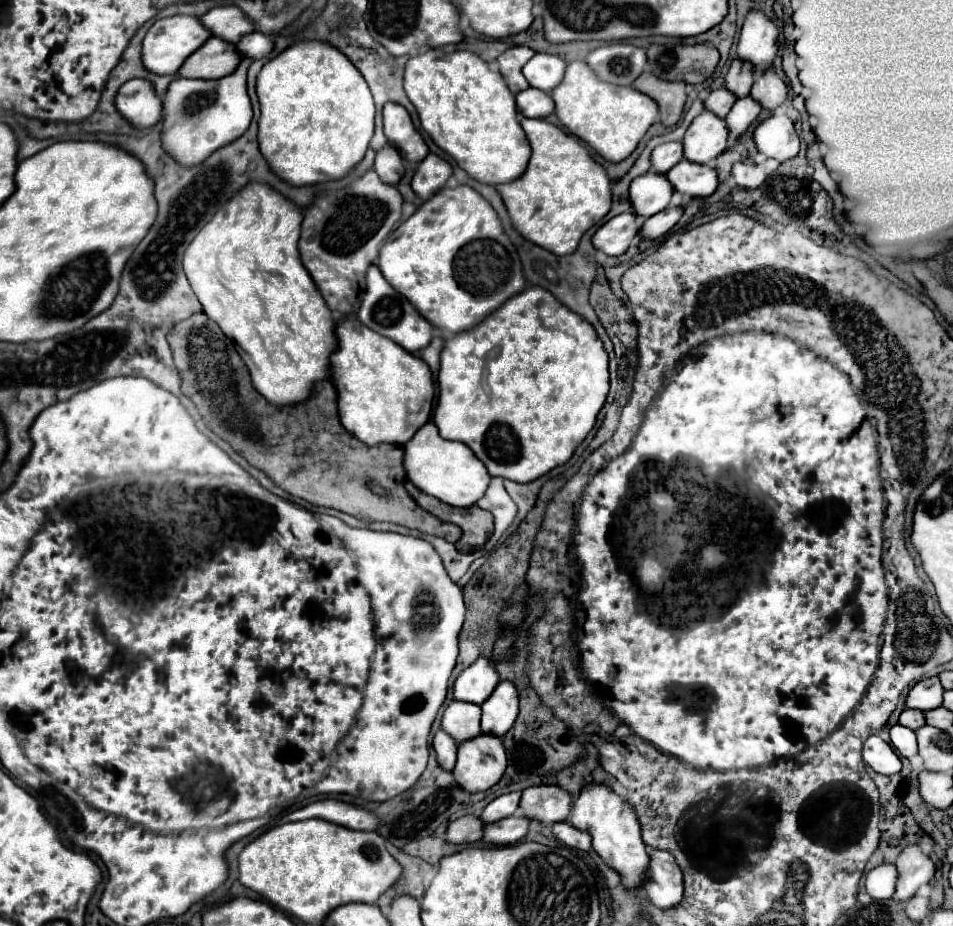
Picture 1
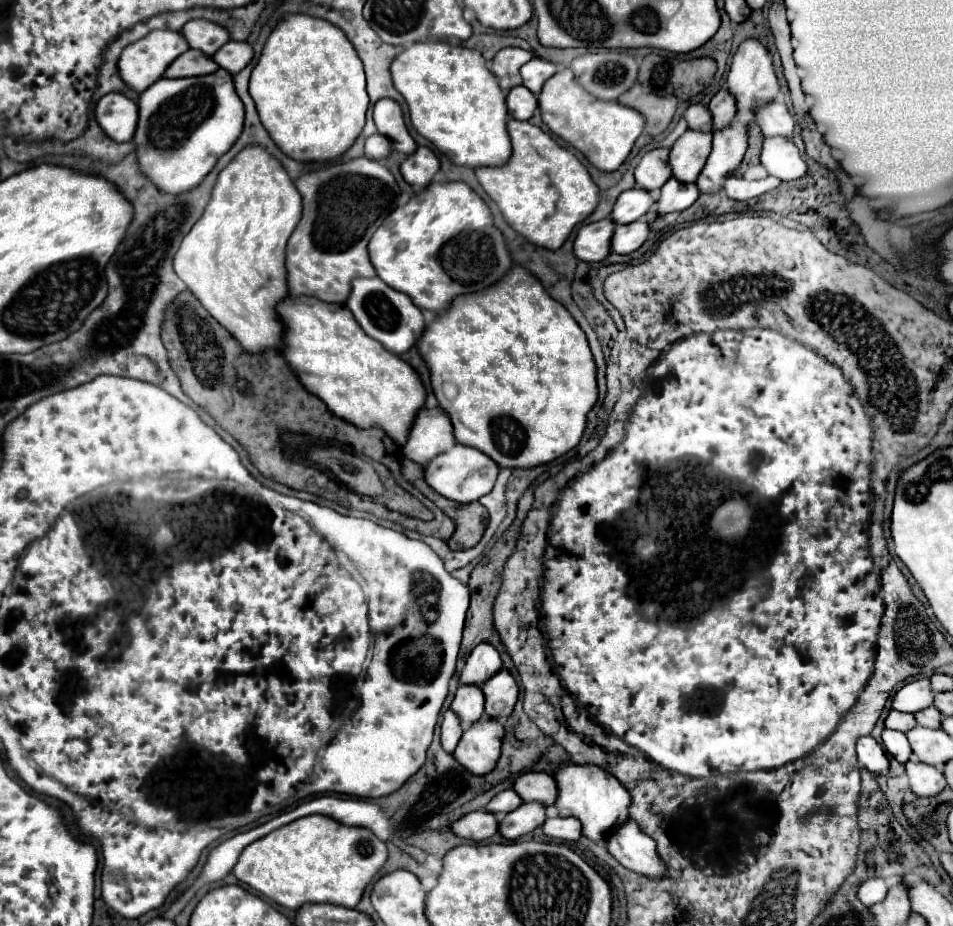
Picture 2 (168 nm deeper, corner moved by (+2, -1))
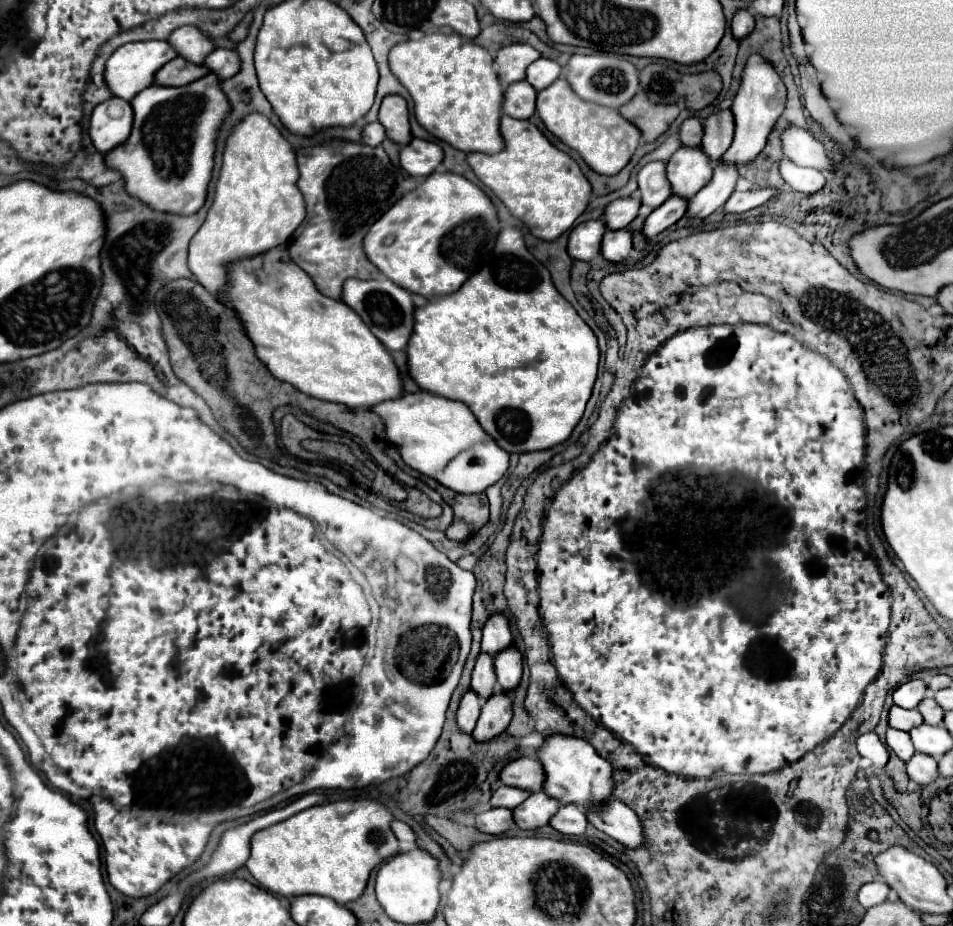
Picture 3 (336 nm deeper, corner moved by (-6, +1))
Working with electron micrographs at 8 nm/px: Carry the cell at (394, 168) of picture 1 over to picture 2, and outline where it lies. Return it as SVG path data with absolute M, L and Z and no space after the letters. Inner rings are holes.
M370 135L364 145L364 153L368 159L386 159L390 155L390 141L384 135Z

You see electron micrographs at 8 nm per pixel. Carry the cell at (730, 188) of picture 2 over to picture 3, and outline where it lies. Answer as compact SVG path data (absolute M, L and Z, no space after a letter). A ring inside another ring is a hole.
M766 187L766 189L750 189L750 191L734 191L732 197L724 203L726 213L746 213L762 203L766 203L770 197L776 195L776 189Z

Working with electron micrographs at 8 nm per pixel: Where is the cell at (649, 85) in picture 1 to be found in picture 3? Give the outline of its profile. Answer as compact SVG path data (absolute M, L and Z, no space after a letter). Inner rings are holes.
M638 93L636 97L632 97L632 101L620 107L620 113L636 127L640 127L644 141L650 143L668 131L670 123L678 117L680 109L676 105L650 103L644 93Z

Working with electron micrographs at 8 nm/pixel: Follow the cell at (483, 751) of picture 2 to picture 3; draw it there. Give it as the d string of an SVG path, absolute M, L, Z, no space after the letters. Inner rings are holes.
M504 693L492 695L492 699L488 699L482 707L482 713L476 723L476 729L472 731L472 737L478 743L492 741L494 737L498 737L508 729L510 721L512 721L512 699Z

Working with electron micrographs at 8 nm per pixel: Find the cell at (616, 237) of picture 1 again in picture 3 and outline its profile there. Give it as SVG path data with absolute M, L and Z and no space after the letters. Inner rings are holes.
M602 219L580 223L572 229L568 239L568 253L580 261L592 261L600 255L600 243L606 233L606 223Z

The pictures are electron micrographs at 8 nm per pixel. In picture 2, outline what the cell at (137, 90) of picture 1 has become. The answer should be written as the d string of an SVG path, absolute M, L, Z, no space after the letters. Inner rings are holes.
M108 93L96 103L96 121L100 129L116 143L134 137L138 121L138 105L122 93Z

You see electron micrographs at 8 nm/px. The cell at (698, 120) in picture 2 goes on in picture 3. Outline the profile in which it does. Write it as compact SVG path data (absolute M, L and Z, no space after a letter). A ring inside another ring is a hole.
M688 117L680 127L682 145L696 147L696 145L700 145L702 135L704 135L704 127L702 127L702 121L698 117Z

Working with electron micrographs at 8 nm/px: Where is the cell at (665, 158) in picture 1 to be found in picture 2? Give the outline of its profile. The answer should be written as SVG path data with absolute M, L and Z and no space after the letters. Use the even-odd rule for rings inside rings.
M668 149L648 151L640 159L640 163L634 171L636 187L646 189L650 193L658 191L670 177L672 177L672 171L670 171L670 165L668 165Z

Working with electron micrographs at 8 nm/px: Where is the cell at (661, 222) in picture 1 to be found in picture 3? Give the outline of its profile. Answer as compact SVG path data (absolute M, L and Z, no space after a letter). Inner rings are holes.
M620 229L620 231L606 231L602 241L602 257L608 261L624 261L632 251L632 231Z

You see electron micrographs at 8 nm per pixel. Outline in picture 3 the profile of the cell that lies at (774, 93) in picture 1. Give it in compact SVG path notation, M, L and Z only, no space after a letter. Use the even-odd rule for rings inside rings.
M790 125L780 133L782 151L790 161L796 161L796 165L814 167L820 171L830 171L832 161L826 157L824 145L816 141L806 129Z

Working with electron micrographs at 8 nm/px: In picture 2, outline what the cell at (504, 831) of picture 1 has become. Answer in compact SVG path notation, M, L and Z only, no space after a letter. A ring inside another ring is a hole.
M536 801L522 803L518 809L508 813L500 821L500 833L506 839L518 839L544 823L544 819L546 819L544 811L546 811L546 807L542 803L536 803Z

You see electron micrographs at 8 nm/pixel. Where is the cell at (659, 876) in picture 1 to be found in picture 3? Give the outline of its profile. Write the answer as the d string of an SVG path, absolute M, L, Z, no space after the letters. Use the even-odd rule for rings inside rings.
M612 799L604 807L592 809L592 813L586 811L586 815L596 829L604 831L624 847L638 849L644 845L644 827L636 813L622 801Z

